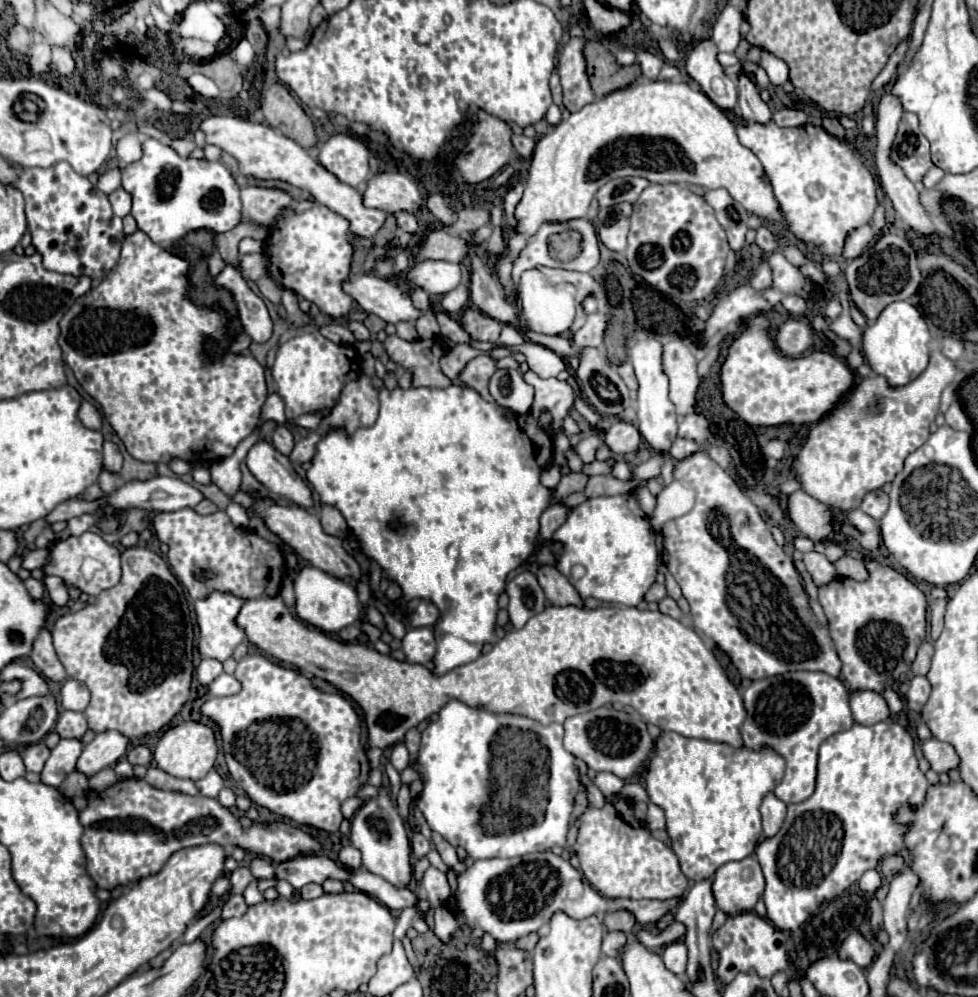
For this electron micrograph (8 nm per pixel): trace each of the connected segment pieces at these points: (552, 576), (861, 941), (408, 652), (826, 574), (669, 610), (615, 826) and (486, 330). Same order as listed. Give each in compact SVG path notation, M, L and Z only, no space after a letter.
M542 567L536 571L536 577L544 589L546 599L552 605L556 605L556 607L566 607L566 605L584 607L578 591L570 585L570 581L556 567Z
M850 933L838 947L838 957L840 959L850 959L854 961L858 967L868 967L874 959L874 947L872 943L862 937L860 933Z
M410 627L402 639L402 651L404 651L408 663L426 665L428 661L432 661L434 653L436 653L434 633L430 627L418 627L416 631L412 631L412 629L414 627Z
M808 551L808 553L804 553L804 559L802 559L802 561L804 561L808 573L812 575L812 579L814 579L814 583L816 583L818 587L830 583L830 581L838 575L836 569L834 569L834 565L832 565L822 553Z
M664 597L664 599L658 601L658 611L664 613L664 615L670 615L670 617L674 617L674 619L680 619L680 617L682 617L682 611L678 609L676 601L670 599L670 597Z
M622 797L608 799L602 809L588 807L582 813L574 851L584 877L602 897L668 901L684 897L688 889L688 879L680 871L674 851L650 835L634 817L632 805Z
M466 307L462 313L462 329L470 335L472 341L478 343L496 343L500 337L502 323L494 317L488 317L486 313Z

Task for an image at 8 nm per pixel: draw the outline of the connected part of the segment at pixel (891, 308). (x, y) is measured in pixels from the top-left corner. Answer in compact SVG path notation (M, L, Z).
M894 301L886 305L886 309L878 315L876 323L864 329L862 351L870 367L878 375L884 375L890 381L890 385L904 385L906 381L918 377L922 369L926 369L928 343L930 343L930 331L924 321L924 315L908 301Z

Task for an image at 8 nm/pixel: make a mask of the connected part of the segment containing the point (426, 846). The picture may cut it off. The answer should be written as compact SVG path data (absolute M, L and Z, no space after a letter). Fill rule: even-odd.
M414 833L410 843L412 843L412 853L414 853L416 859L424 857L424 855L430 851L430 843L428 843L428 839L426 839L422 833Z

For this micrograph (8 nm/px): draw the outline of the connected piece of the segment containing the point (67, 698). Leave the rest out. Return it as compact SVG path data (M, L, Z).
M68 679L62 687L62 707L70 711L84 711L90 703L90 691L82 681Z

